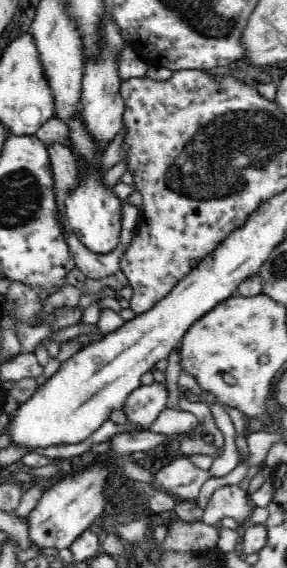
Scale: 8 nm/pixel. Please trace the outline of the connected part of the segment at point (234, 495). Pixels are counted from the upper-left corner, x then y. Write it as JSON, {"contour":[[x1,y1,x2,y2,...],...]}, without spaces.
{"contour":[[237,485,223,486,213,492,202,522,213,526,223,518,235,518,240,525,246,525,253,507,245,490]]}

